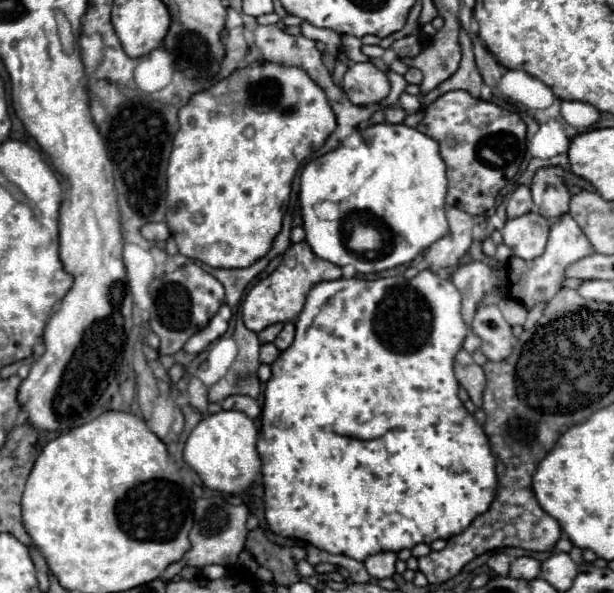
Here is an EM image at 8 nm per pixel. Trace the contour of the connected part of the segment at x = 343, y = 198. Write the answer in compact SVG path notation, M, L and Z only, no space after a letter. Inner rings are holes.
M404 123L372 125L360 131L358 147L342 145L318 159L312 159L302 169L300 205L306 241L320 259L332 261L340 267L350 263L360 273L378 273L410 263L418 253L428 249L448 231L444 215L446 185L446 165L440 157L438 141ZM320 201L336 203L340 215L364 209L380 217L386 225L382 249L372 251L370 257L362 257L348 251L348 247L340 247L340 221L316 217L314 205Z

